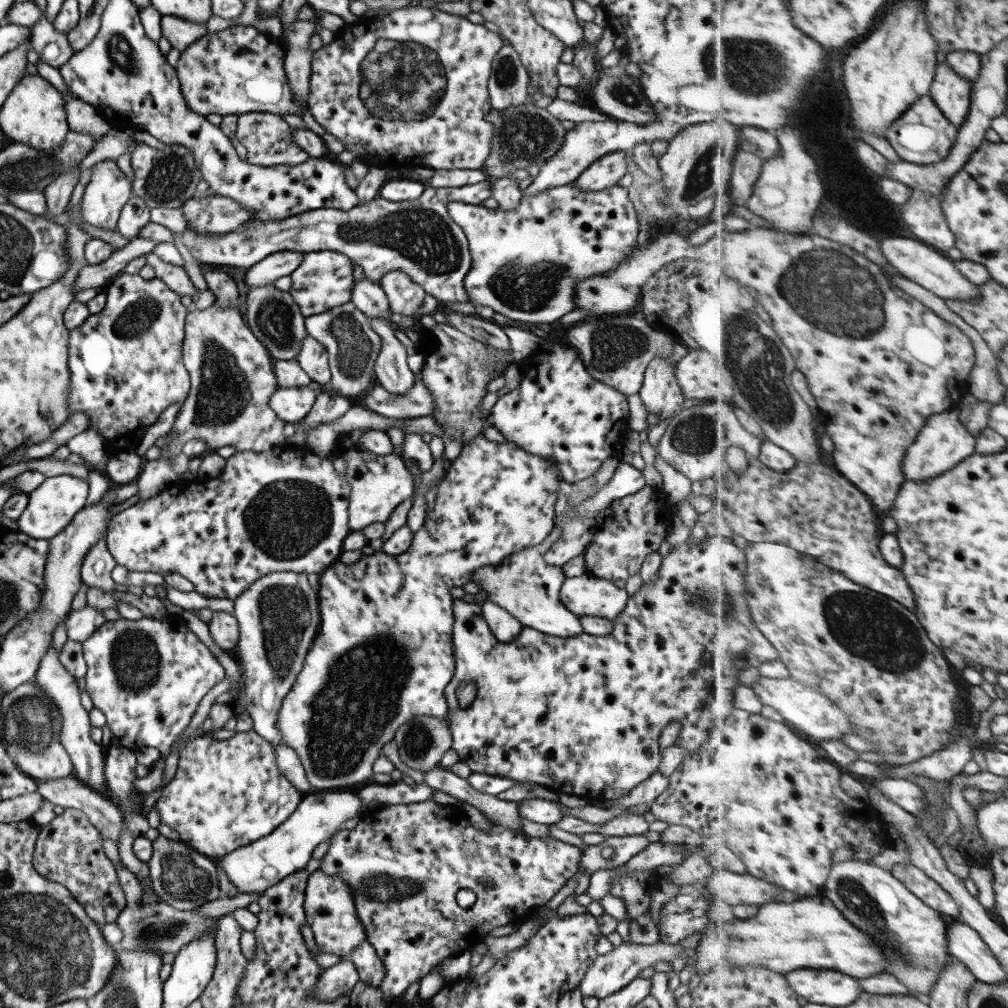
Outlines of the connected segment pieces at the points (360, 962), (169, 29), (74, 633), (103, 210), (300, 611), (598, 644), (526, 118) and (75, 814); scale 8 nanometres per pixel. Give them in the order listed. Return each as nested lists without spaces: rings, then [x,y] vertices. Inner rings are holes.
[[[363,942],[348,956],[359,974],[359,981],[371,987],[379,987],[385,979],[385,966],[376,949],[368,942]]]
[[[162,16],[160,24],[162,36],[170,42],[171,48],[180,52],[184,52],[193,42],[208,34],[206,22],[198,24],[177,16]]]
[[[88,606],[78,610],[71,609],[65,619],[67,639],[76,642],[86,641],[102,624],[106,624],[103,612],[104,609]]]
[[[105,160],[93,164],[90,168],[91,178],[85,187],[81,201],[82,219],[92,226],[114,230],[117,228],[120,212],[132,196],[131,182],[126,174],[116,165],[116,161]]]
[[[276,572],[266,574],[252,583],[246,593],[234,601],[234,617],[240,626],[240,637],[236,646],[236,656],[239,656],[243,664],[242,686],[244,687],[244,698],[237,702],[242,704],[253,720],[253,729],[273,746],[284,744],[279,729],[279,712],[284,699],[298,674],[303,669],[306,655],[312,646],[313,640],[319,633],[320,609],[319,595],[312,589],[306,573]]]
[[[701,522],[692,539],[674,547],[670,554],[662,558],[662,565],[658,568],[656,576],[650,582],[643,583],[642,588],[632,598],[628,598],[622,614],[613,621],[612,632],[606,636],[594,636],[582,632],[578,636],[560,638],[523,627],[518,636],[511,641],[502,642],[494,637],[484,621],[481,605],[464,602],[461,599],[453,600],[455,673],[444,690],[444,696],[450,709],[448,727],[453,738],[452,748],[459,754],[460,761],[468,764],[472,773],[509,778],[520,783],[531,782],[557,793],[579,796],[587,800],[588,804],[592,804],[594,801],[613,801],[627,795],[635,786],[650,778],[650,775],[658,770],[662,758],[658,750],[658,738],[670,722],[682,723],[678,740],[679,745],[684,748],[684,757],[690,756],[708,742],[710,728],[719,720],[726,722],[736,712],[736,688],[740,687],[741,683],[748,682],[751,675],[763,664],[780,660],[781,654],[779,648],[756,624],[752,616],[751,604],[746,598],[749,556],[745,542],[729,530],[714,530]],[[692,539],[694,539],[694,546],[688,545]],[[462,682],[476,685],[476,698],[466,708],[461,708],[456,698],[456,689]]]
[[[531,103],[520,106],[508,106],[506,110],[491,110],[487,116],[492,123],[492,152],[488,160],[484,161],[483,170],[491,178],[512,177],[511,174],[518,168],[528,168],[533,164],[542,166],[564,143],[567,130],[544,108],[533,106]]]
[[[64,809],[50,823],[39,827],[32,864],[44,878],[67,886],[72,896],[84,906],[86,914],[99,926],[115,923],[127,907],[116,867],[103,849],[99,831],[84,811]]]

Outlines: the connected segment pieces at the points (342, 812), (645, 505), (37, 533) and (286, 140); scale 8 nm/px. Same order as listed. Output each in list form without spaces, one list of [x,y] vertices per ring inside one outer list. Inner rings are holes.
[[[349,790],[309,792],[278,829],[268,834],[268,837],[225,854],[220,860],[221,867],[239,892],[263,893],[289,874],[304,869],[313,856],[314,849],[336,835],[346,820],[356,818],[363,806],[364,802],[357,793]]]
[[[647,483],[642,490],[612,501],[610,508],[613,510],[613,523],[608,527],[596,525],[595,529],[601,534],[593,538],[593,542],[586,549],[583,558],[588,573],[594,577],[608,581],[623,580],[627,582],[630,576],[634,576],[634,574],[640,572],[646,556],[658,552],[660,544],[662,544],[662,541],[672,528],[674,510],[667,492],[660,488],[650,486]]]
[[[68,474],[46,477],[44,482],[29,494],[28,506],[17,521],[20,531],[36,540],[50,540],[72,522],[82,510],[88,496],[88,481]]]
[[[247,113],[237,116],[235,138],[246,147],[248,162],[258,166],[299,165],[308,160],[306,153],[292,138],[291,128],[282,117],[269,113]]]

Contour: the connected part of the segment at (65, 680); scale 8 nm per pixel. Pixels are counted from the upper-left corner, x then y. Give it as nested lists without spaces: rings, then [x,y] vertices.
[[[52,642],[48,652],[44,654],[39,664],[39,669],[35,674],[36,686],[52,700],[52,706],[60,711],[60,738],[61,745],[64,746],[73,762],[74,774],[84,784],[91,786],[94,790],[101,792],[105,797],[112,798],[105,779],[105,748],[92,740],[91,722],[89,712],[81,704],[81,693],[77,678],[68,672],[59,661],[59,653],[53,647]]]

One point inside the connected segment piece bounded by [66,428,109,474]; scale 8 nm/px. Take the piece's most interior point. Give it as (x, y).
(89, 443)

